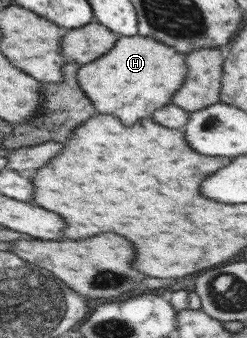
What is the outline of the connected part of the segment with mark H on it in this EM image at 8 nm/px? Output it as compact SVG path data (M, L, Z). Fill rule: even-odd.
M118 36L114 45L108 49L108 52L96 58L92 62L80 65L76 69L76 82L80 90L84 92L88 100L92 102L96 114L109 114L120 120L120 124L131 125L138 119L150 118L152 112L156 109L170 103L172 93L180 88L184 77L186 77L186 64L184 57L172 48L168 48L162 42L156 42L154 38L148 36Z

